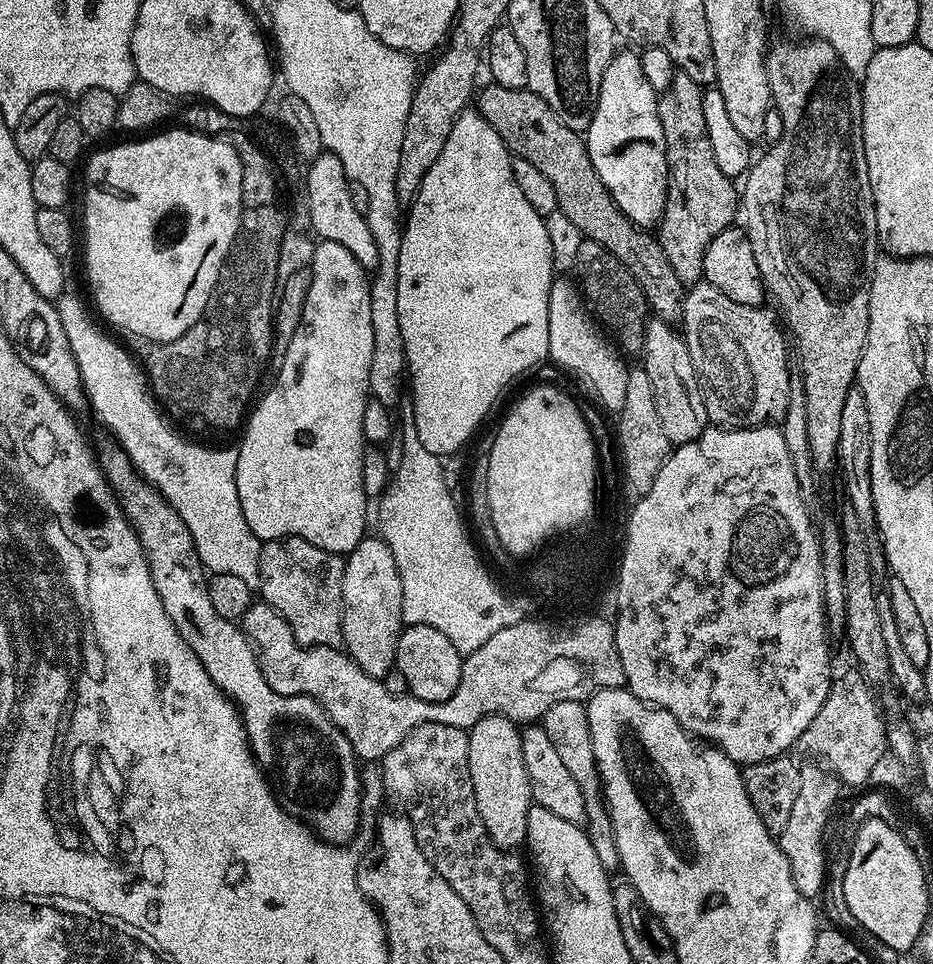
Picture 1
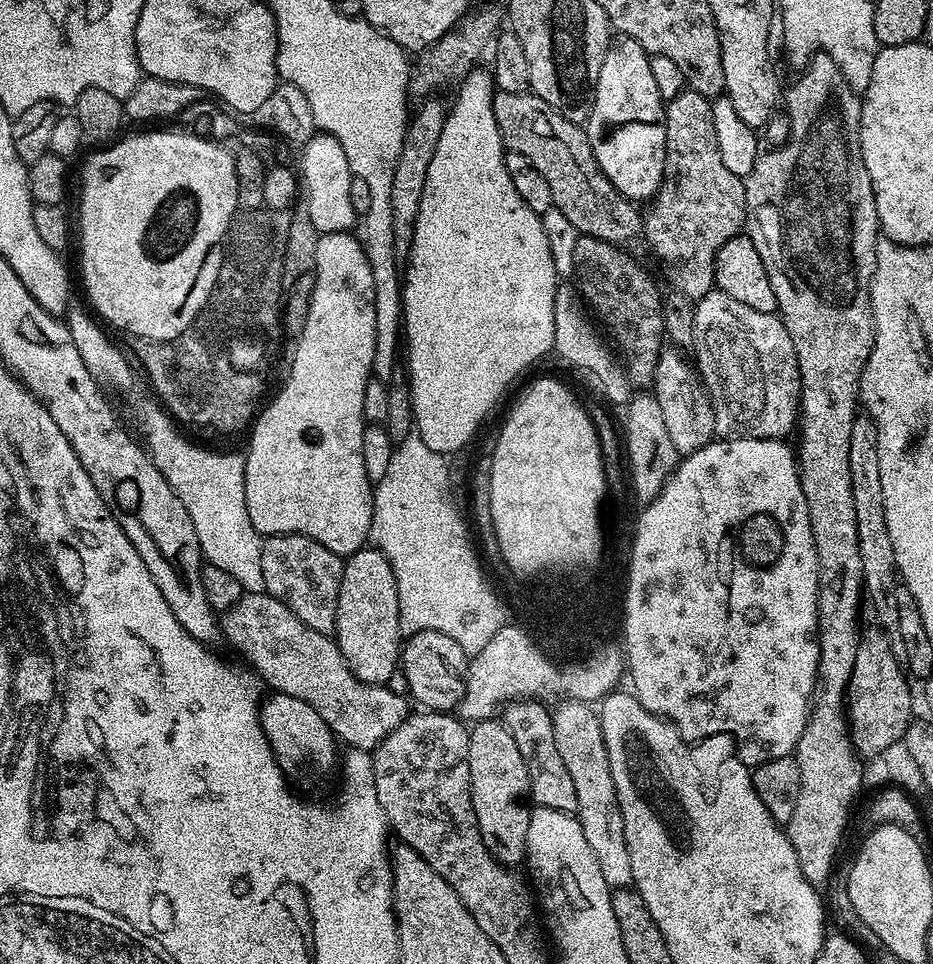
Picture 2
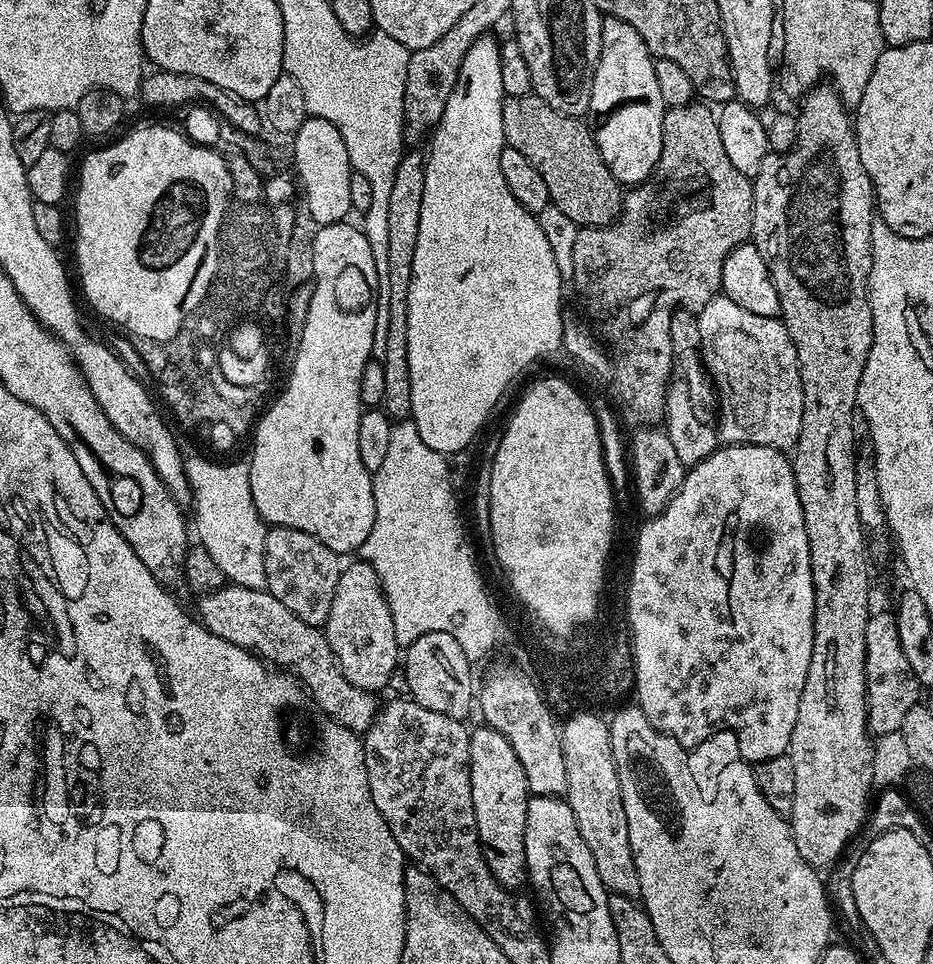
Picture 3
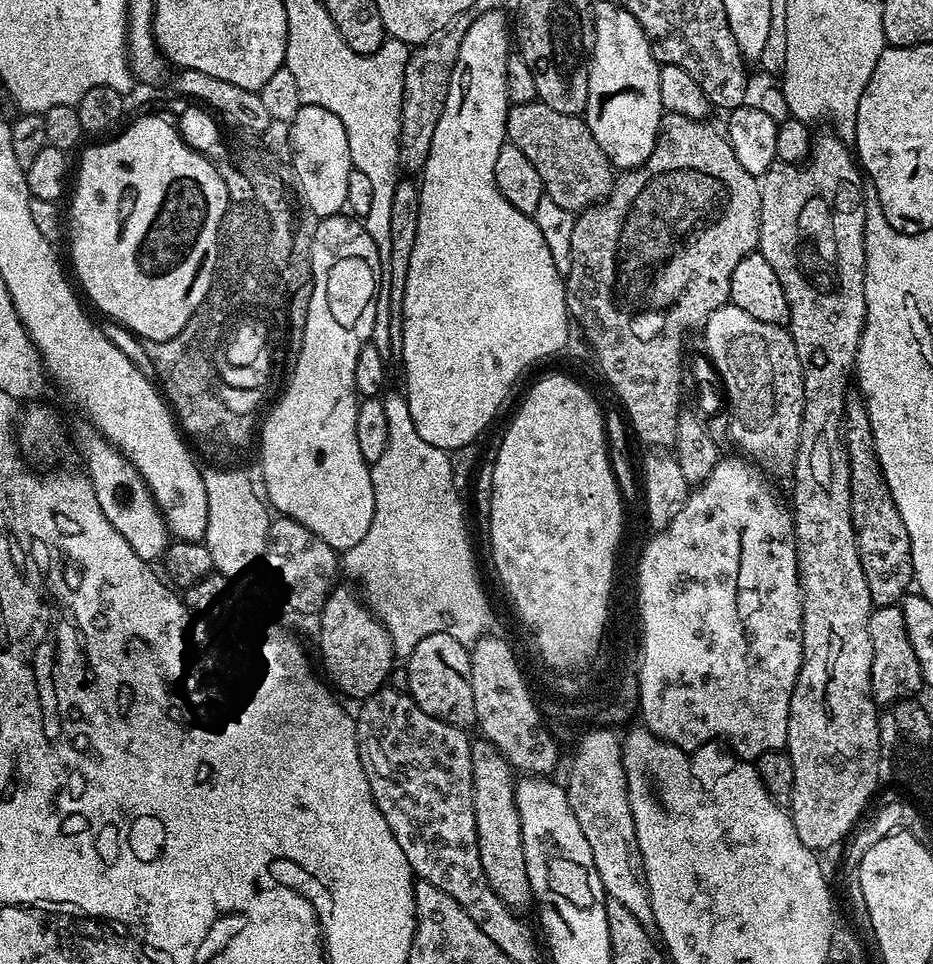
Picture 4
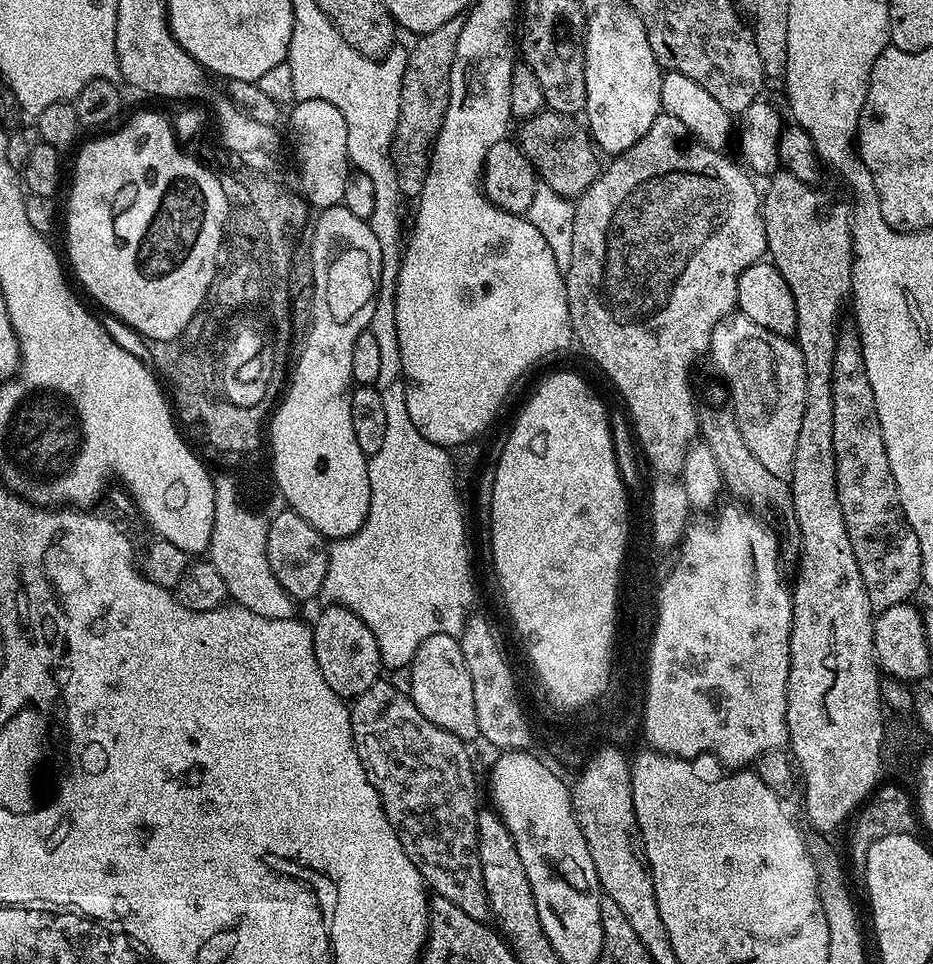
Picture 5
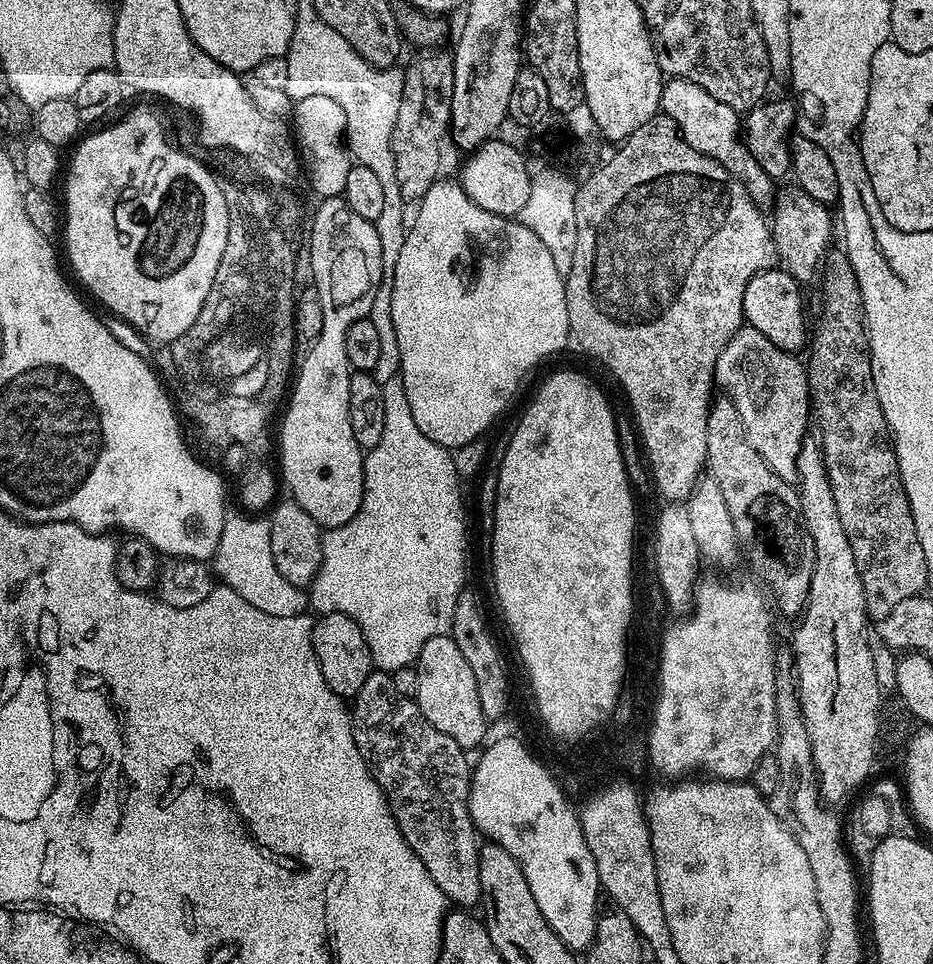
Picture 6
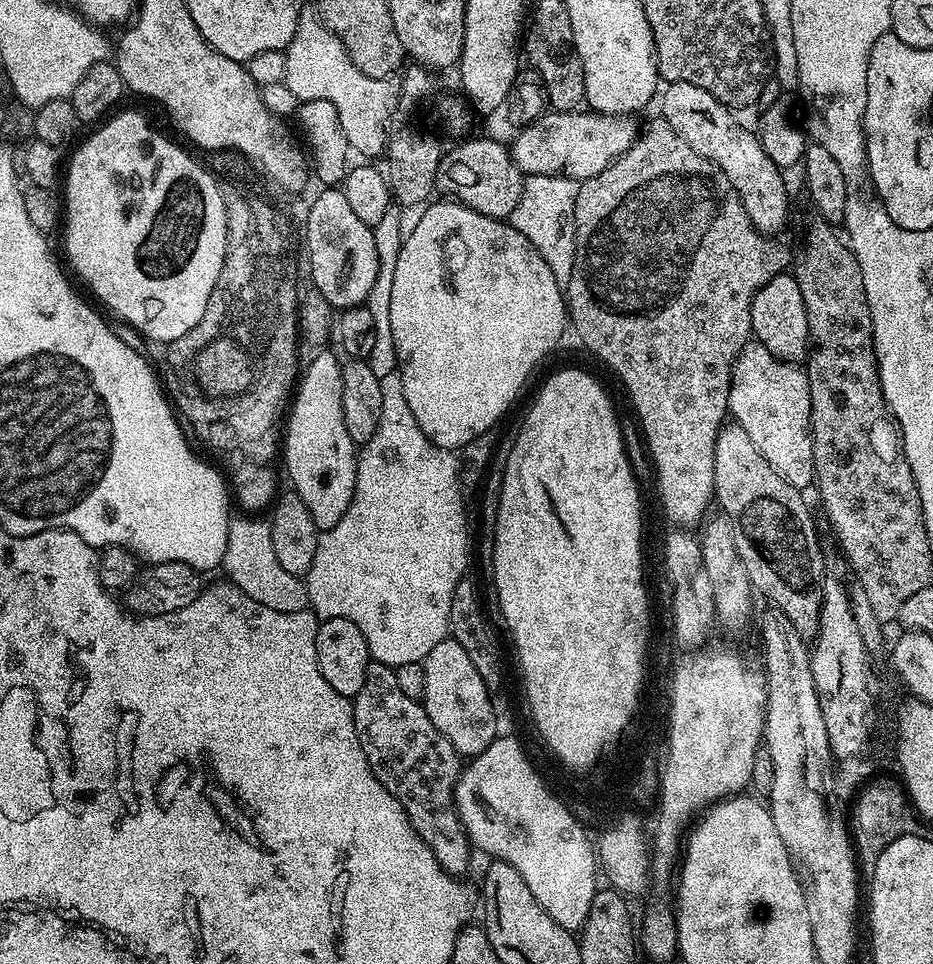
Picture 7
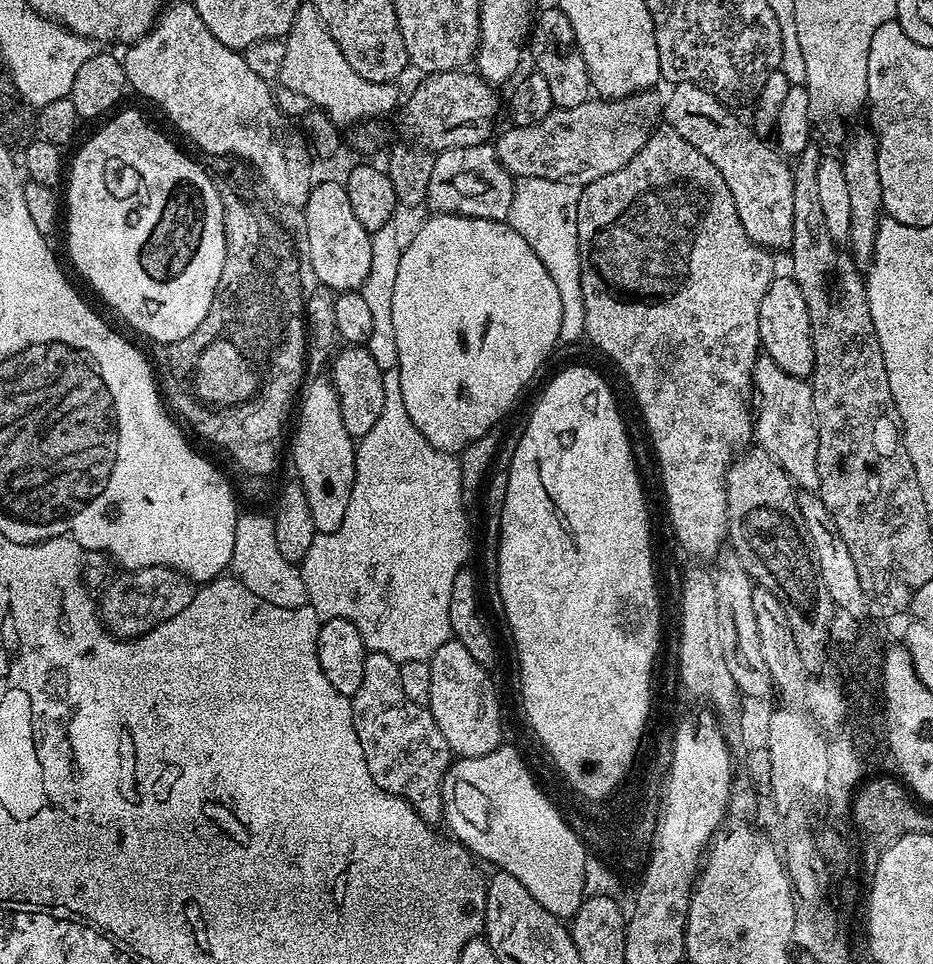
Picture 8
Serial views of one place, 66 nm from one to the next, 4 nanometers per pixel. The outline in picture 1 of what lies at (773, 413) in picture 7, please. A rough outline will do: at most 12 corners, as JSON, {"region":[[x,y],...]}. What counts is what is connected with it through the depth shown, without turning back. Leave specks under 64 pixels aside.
{"region":[[697,282],[682,335],[721,428],[784,419],[789,341]]}

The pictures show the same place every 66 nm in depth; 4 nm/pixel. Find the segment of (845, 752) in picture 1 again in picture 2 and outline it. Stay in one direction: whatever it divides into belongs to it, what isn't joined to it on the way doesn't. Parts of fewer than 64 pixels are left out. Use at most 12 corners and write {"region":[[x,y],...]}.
{"region":[[879,626],[860,633],[846,732],[864,758],[903,741],[909,673]]}

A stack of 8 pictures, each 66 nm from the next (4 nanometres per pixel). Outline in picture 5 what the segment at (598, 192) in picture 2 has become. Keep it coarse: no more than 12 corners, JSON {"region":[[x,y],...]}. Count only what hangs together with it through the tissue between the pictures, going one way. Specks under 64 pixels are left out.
{"region":[[571,116],[519,125],[520,149],[547,187],[582,195],[602,170]]}

